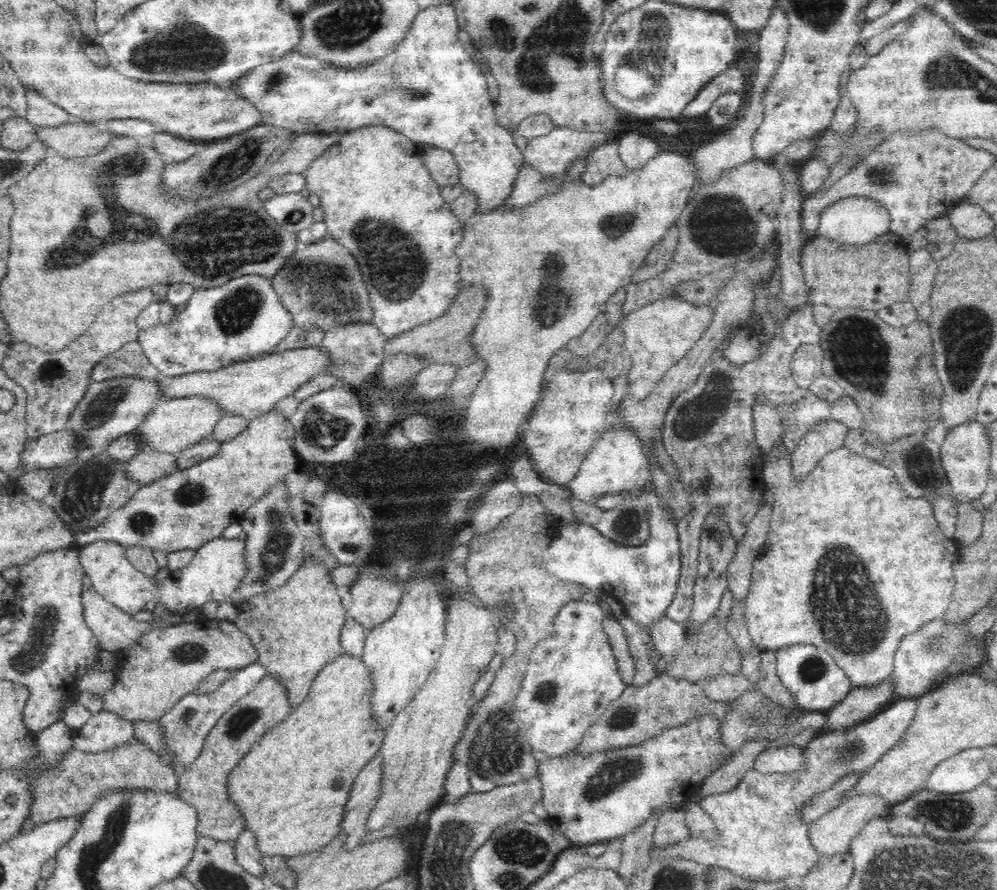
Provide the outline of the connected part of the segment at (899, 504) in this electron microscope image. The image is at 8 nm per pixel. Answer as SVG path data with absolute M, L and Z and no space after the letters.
M844 446L825 454L818 461L818 466L802 479L798 479L798 476L792 474L791 470L791 451L789 449L784 454L766 460L763 464L764 481L767 487L774 491L774 510L772 510L767 540L759 548L759 554L753 562L752 584L744 601L744 617L750 636L761 651L780 650L780 648L797 644L814 645L817 648L825 649L848 675L852 689L873 688L891 676L895 652L898 650L902 638L916 632L927 622L944 616L948 610L955 586L955 574L952 574L953 566L957 560L960 546L953 539L947 538L938 526L932 512L931 502L925 498L909 497L897 481L894 471L886 464L881 465L876 460L864 458L862 455L858 456L857 453Z

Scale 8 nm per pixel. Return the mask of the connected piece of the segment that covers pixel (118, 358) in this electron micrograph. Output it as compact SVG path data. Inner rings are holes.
M133 341L97 362L91 372L91 382L104 382L120 376L157 380L160 373L144 354L140 342Z

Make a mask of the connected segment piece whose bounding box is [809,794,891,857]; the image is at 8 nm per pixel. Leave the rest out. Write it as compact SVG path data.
M877 794L850 796L848 800L842 801L836 808L824 813L822 818L811 823L809 837L812 846L819 852L821 857L849 852L852 839L856 834L864 829L864 826L872 821L872 818L889 816L890 806L890 802L886 802L884 798Z

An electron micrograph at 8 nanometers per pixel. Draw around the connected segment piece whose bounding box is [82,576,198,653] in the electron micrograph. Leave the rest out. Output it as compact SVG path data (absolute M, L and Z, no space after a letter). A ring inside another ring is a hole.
M84 576L82 578L82 600L83 600L83 613L85 616L86 624L92 629L97 641L102 649L117 653L120 650L128 649L137 638L150 632L154 627L164 627L170 625L179 625L180 623L188 623L198 620L198 613L188 612L184 616L171 613L167 619L162 621L152 620L151 622L136 621L130 614L126 614L117 606L114 606L110 601L100 596L93 587L91 578Z

